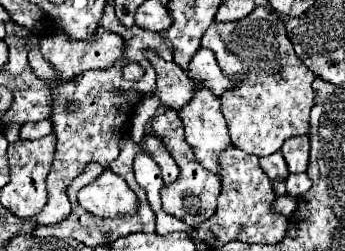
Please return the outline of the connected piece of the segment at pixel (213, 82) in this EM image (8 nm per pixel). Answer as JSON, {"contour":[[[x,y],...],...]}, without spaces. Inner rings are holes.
{"contour":[[[200,47],[196,51],[196,55],[192,55],[192,59],[188,63],[188,77],[204,81],[206,87],[216,97],[220,97],[228,87],[236,85],[236,79],[226,79],[224,77],[224,73],[220,71],[220,67],[218,67],[216,57],[212,55],[212,51],[208,51],[204,47]]]}

